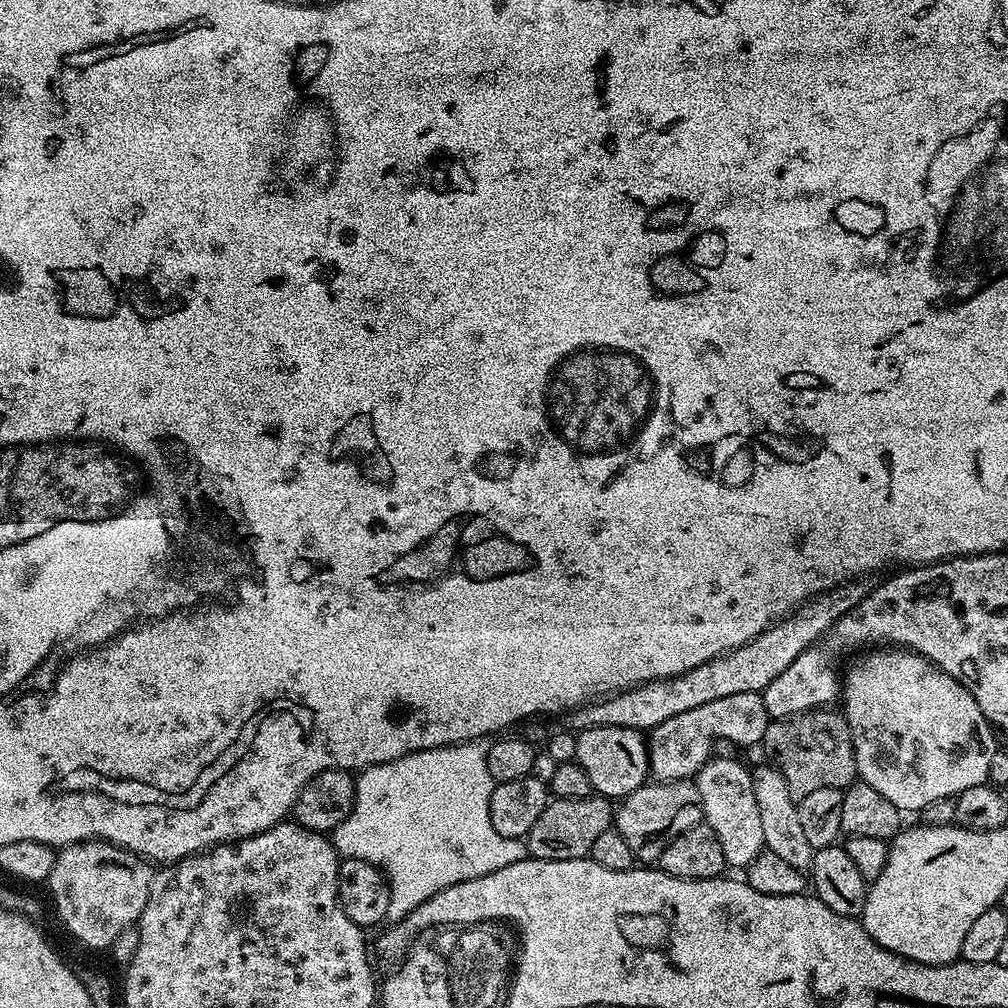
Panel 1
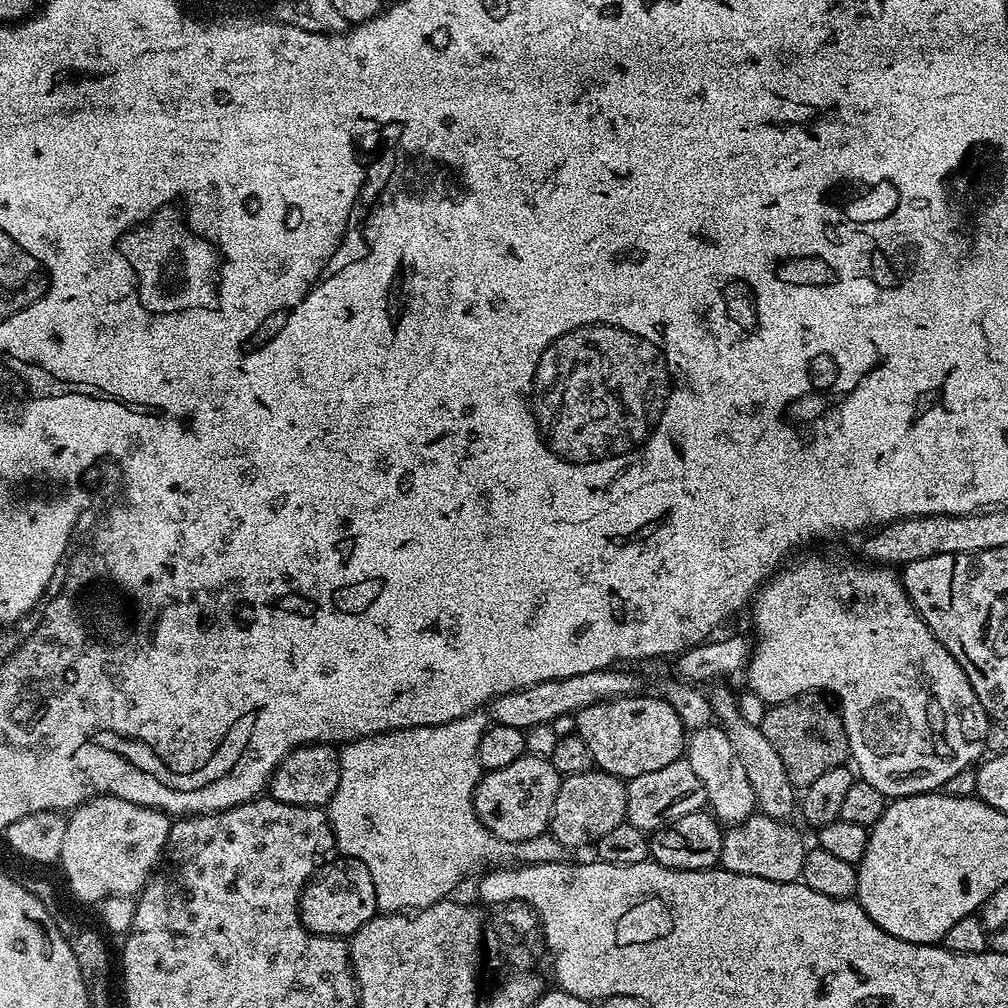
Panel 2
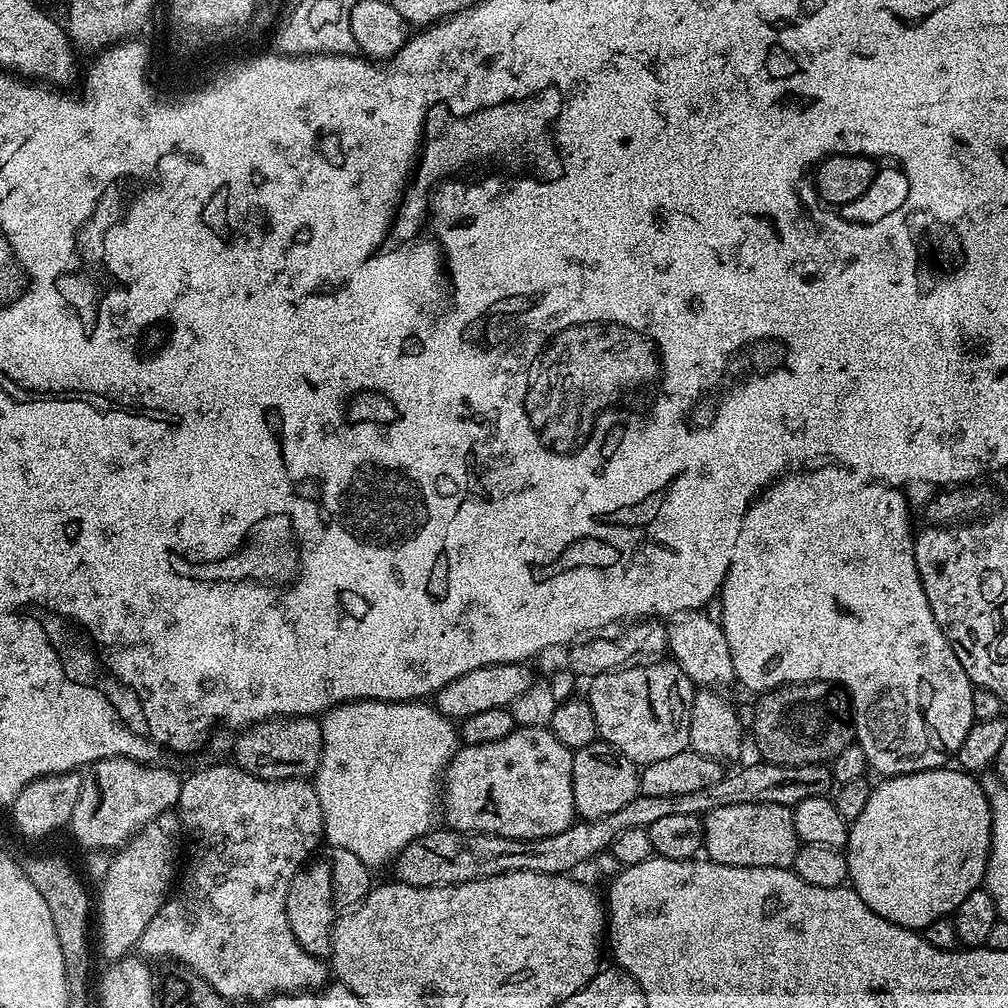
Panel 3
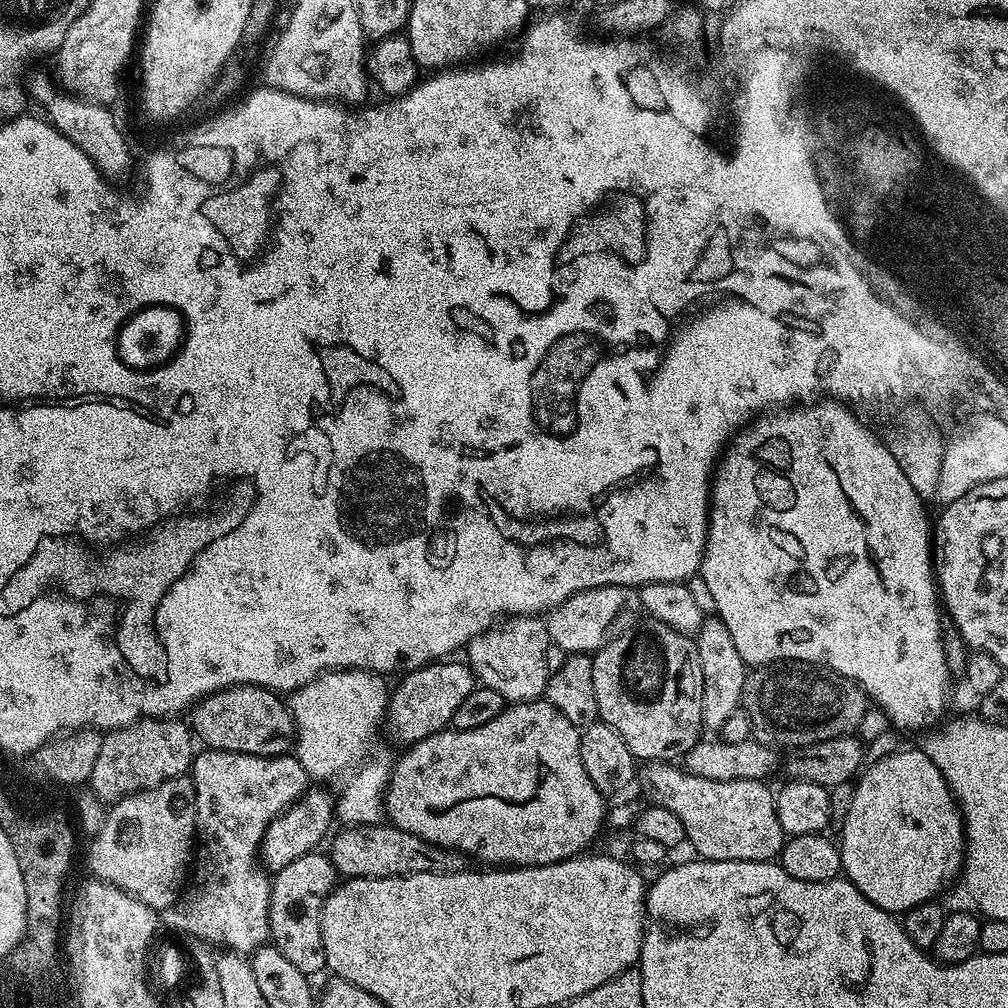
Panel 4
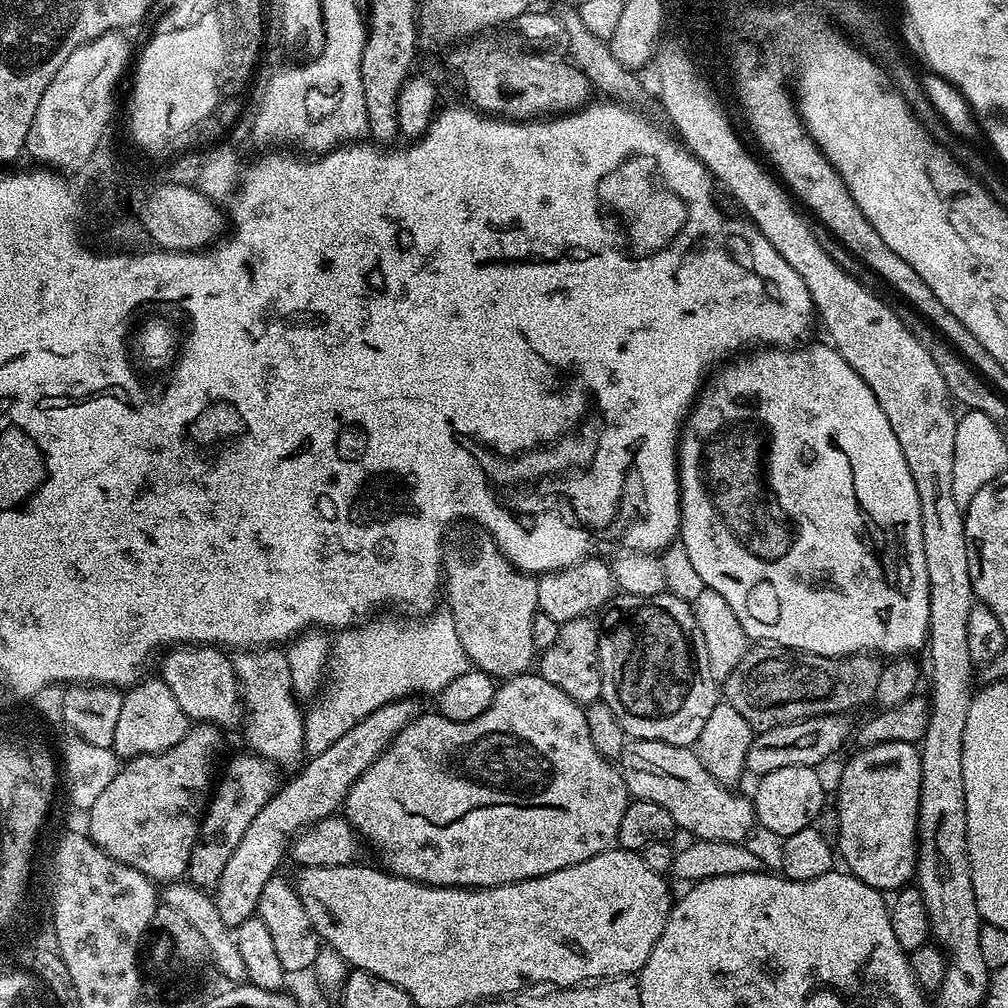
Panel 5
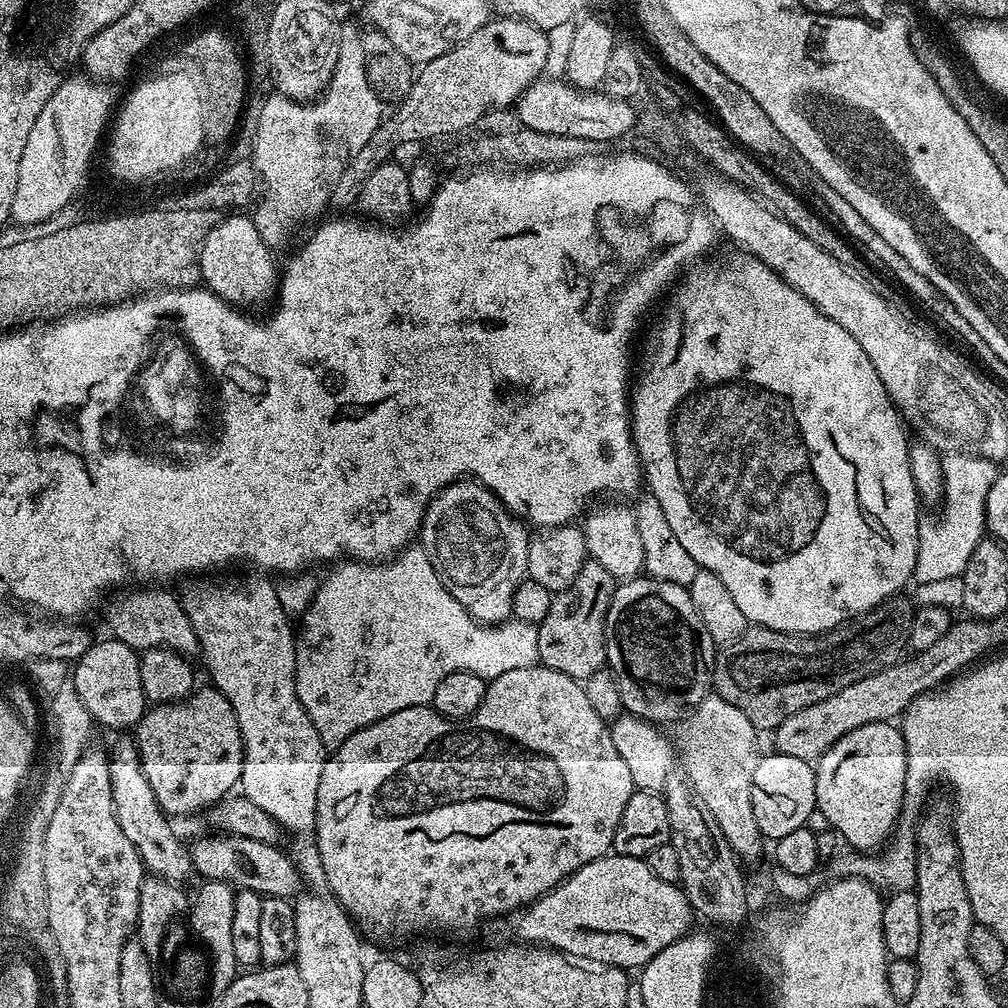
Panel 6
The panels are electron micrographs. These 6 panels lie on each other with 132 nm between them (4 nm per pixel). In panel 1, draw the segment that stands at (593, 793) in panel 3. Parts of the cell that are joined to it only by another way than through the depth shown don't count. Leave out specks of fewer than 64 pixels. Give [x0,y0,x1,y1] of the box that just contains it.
[524,794,614,861]

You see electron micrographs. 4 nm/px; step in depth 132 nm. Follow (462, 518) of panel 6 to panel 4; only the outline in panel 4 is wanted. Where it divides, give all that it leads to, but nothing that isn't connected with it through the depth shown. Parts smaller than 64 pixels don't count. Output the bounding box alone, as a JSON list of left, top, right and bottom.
[466,615,550,701]

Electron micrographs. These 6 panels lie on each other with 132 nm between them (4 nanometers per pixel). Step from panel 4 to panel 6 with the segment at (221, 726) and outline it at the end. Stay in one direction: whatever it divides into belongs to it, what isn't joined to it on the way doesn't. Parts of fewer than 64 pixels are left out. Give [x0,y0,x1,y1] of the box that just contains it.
[108,586,200,658]

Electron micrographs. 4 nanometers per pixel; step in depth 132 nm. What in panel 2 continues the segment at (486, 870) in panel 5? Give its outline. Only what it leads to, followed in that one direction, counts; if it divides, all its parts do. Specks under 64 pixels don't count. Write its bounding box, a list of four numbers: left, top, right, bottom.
[472,754,562,842]

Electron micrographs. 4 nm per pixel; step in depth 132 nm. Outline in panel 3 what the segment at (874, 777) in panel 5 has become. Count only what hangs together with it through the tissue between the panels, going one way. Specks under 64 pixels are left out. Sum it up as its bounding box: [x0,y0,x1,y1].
[846,766,992,930]

